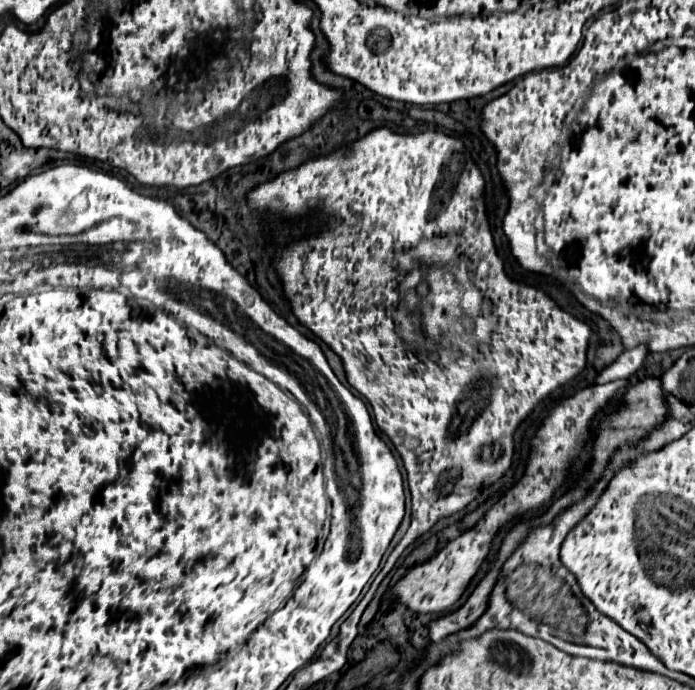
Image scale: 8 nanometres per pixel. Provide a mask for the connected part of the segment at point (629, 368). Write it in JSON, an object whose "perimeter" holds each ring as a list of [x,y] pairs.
{"perimeter":[[[636,346],[632,350],[624,350],[610,366],[606,366],[596,378],[594,384],[606,384],[612,380],[620,380],[620,378],[630,378],[644,362],[648,350],[646,346]]]}

